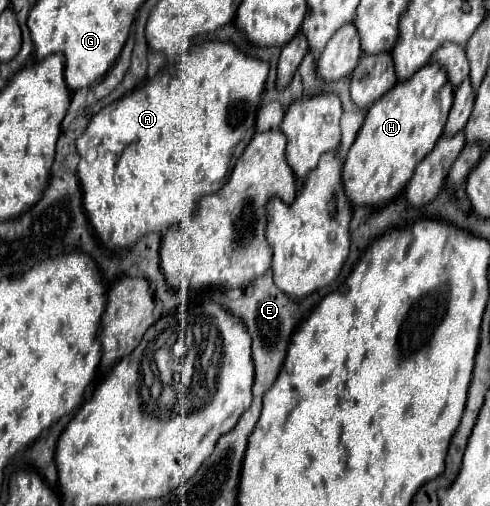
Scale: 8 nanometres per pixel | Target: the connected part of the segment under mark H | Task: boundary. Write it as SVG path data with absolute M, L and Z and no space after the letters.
M427 64L407 82L395 84L375 102L345 158L343 186L353 206L385 204L401 194L411 180L417 164L431 152L441 138L447 114L453 106L453 86L439 64Z

